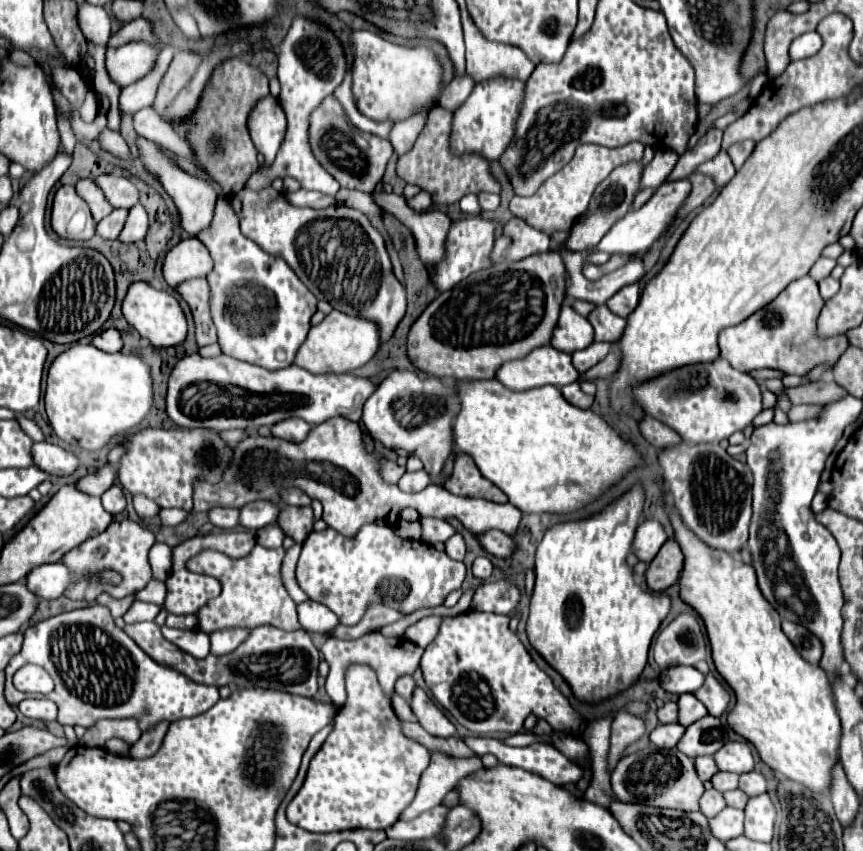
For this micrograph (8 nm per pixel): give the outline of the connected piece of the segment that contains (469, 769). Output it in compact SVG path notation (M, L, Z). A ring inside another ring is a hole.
M431 752L428 768L424 770L420 784L422 786L422 800L412 802L400 816L400 820L418 818L422 812L440 806L444 796L466 776L478 772L482 768L482 760L476 758L452 758L444 752Z

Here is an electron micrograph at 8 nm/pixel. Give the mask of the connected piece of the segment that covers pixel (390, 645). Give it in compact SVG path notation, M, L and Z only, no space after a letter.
M370 632L370 634L364 634L362 638L356 638L356 640L342 640L342 638L328 638L326 644L322 644L320 648L324 660L328 662L330 666L330 674L326 678L326 692L328 696L332 698L332 702L336 706L342 706L346 702L346 690L344 690L344 668L352 662L362 662L362 664L370 664L374 666L376 674L378 674L378 680L380 680L380 686L382 686L382 692L388 700L392 700L394 696L394 684L400 676L404 674L414 674L418 670L418 664L420 664L420 658L424 654L424 650L420 646L416 646L414 642L410 642L408 638L386 638L382 636L380 632Z

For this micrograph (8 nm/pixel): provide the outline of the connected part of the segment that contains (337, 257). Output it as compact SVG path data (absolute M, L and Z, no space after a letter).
M272 186L264 190L242 188L230 198L230 206L240 220L244 236L254 240L272 256L282 256L298 278L336 310L352 316L364 316L380 326L380 340L386 342L406 312L406 288L392 272L384 240L368 218L348 206L324 210L292 206L282 192Z

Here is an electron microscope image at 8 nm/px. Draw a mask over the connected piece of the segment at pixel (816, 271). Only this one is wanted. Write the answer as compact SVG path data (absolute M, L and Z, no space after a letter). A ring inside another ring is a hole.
M820 258L820 260L812 266L810 276L812 276L814 280L822 280L822 278L830 276L830 272L832 272L834 266L836 266L836 260L832 260L832 258Z

